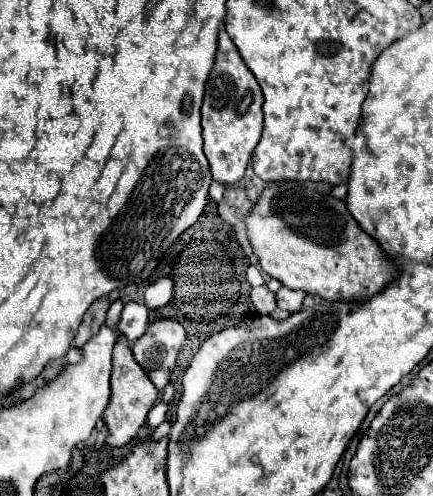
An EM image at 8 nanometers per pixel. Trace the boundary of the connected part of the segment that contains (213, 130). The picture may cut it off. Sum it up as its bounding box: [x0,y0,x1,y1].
[201,30,263,184]

